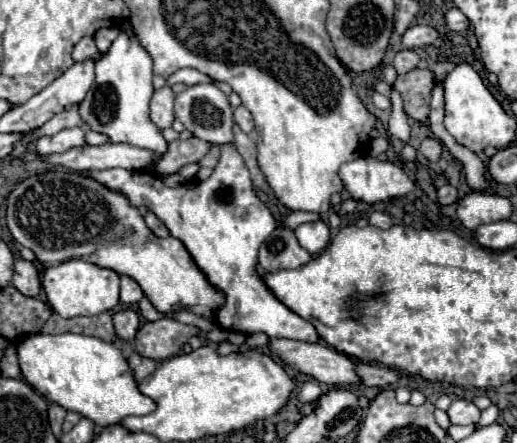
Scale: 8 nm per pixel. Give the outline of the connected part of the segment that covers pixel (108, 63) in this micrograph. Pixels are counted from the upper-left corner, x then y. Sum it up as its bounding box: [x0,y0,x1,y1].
[79,26,167,154]

